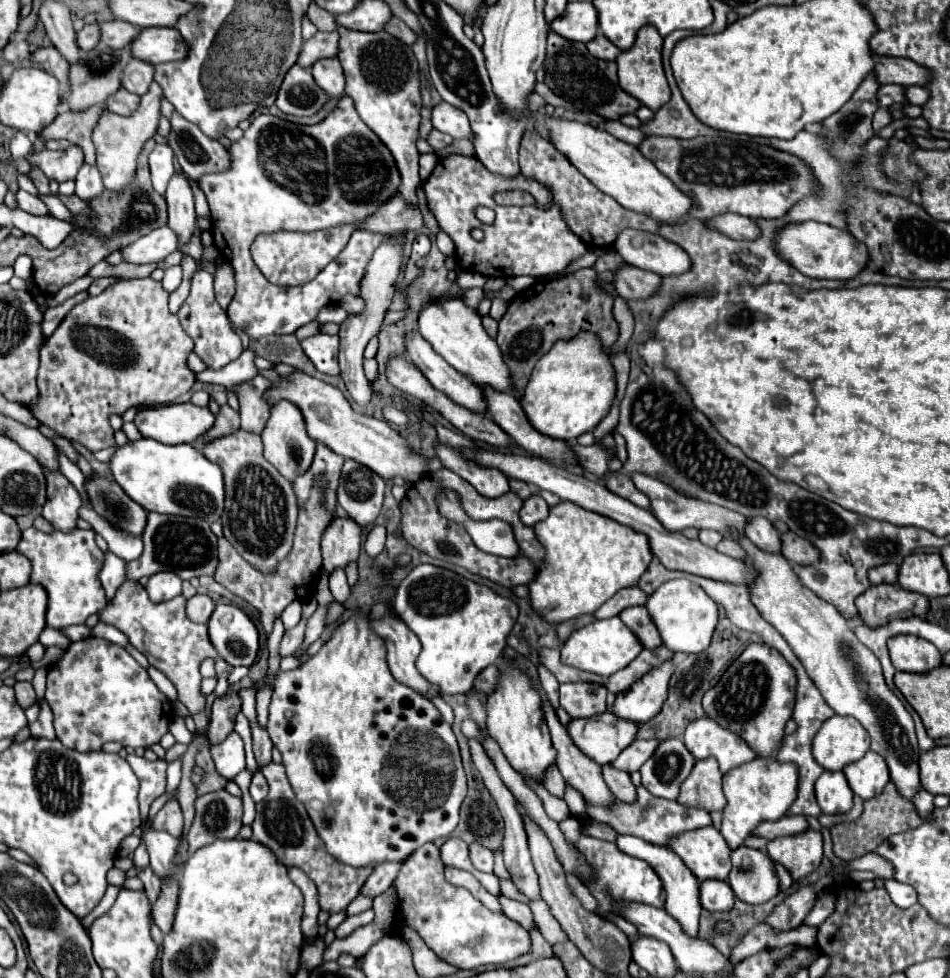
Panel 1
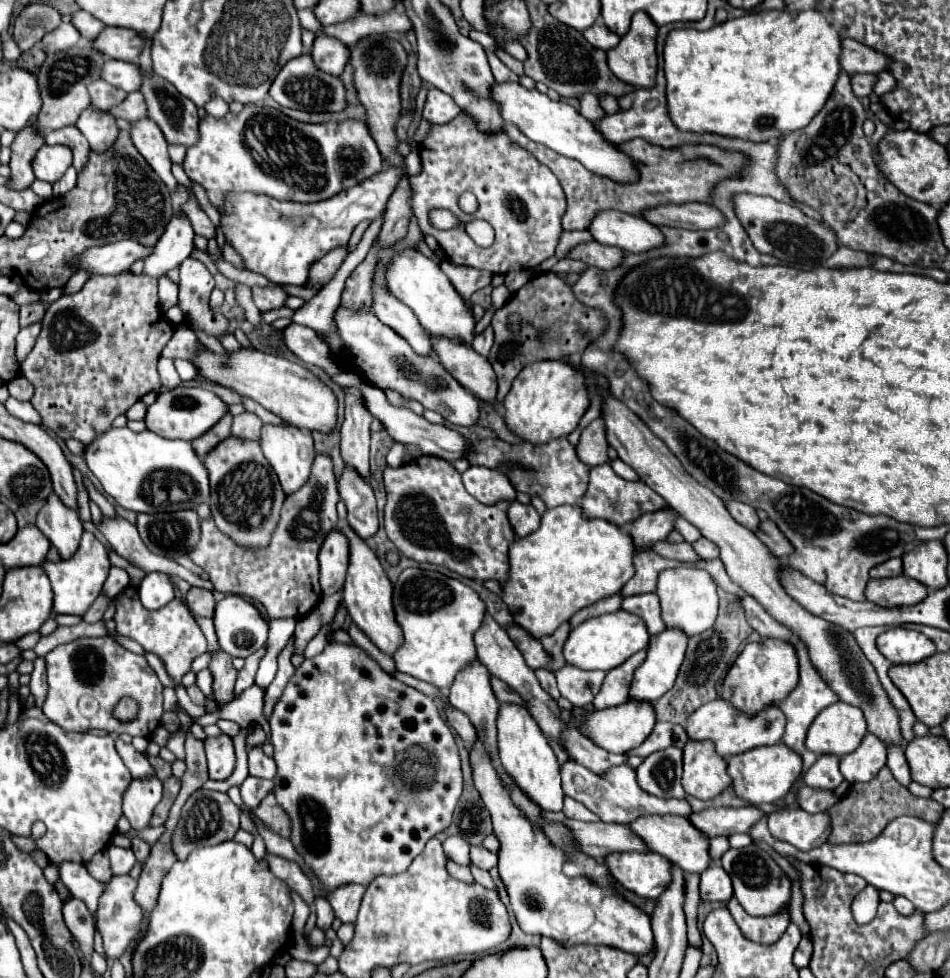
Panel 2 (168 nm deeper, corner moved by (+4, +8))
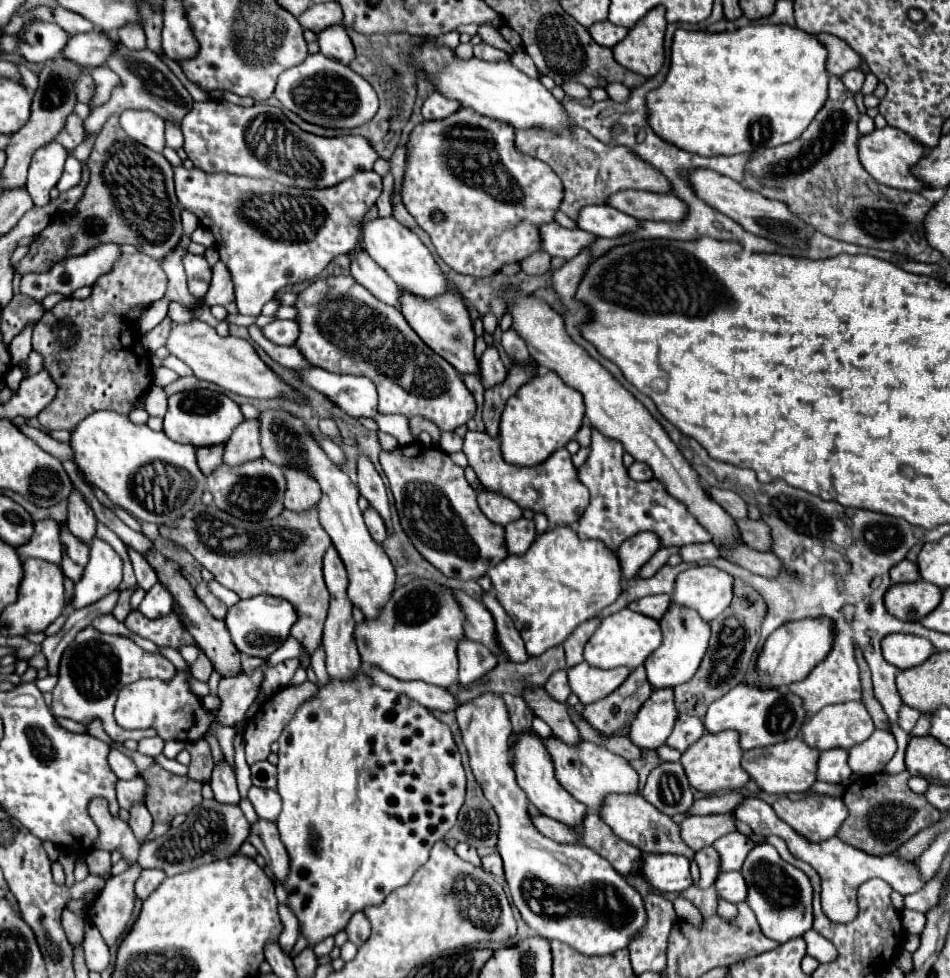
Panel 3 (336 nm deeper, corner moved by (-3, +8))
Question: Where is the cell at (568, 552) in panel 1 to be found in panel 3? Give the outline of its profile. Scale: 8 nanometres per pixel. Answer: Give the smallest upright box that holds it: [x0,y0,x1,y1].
[489,524,623,656]

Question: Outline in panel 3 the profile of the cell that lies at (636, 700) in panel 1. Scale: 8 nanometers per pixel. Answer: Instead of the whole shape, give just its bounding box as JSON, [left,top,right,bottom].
[645,604,709,690]

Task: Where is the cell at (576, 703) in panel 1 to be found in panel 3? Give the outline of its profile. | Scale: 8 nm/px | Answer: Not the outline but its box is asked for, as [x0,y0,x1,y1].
[567,662,629,704]

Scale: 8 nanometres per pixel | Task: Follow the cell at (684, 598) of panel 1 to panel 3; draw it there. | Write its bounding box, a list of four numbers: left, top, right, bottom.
[673,566,733,622]

